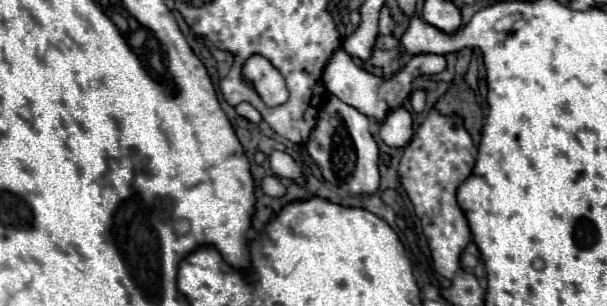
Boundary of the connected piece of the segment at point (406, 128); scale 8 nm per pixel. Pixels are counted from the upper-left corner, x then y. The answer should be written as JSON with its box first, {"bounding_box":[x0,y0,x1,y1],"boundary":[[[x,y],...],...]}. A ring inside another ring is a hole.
{"bounding_box":[380,106,412,146],"boundary":[[[396,106],[388,110],[384,122],[380,124],[380,138],[390,146],[406,146],[412,138],[412,114],[404,106]]]}

